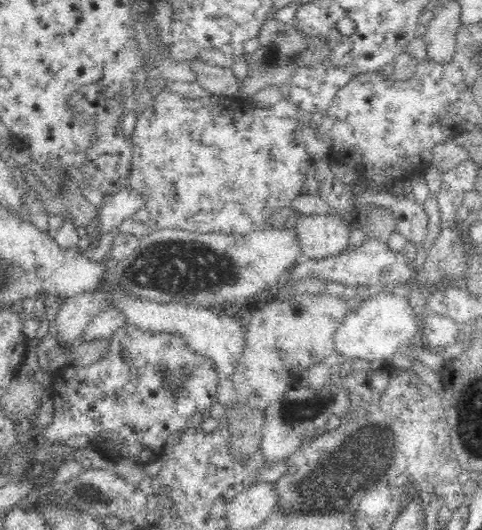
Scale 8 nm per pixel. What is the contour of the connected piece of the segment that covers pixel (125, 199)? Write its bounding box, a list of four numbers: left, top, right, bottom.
[92,188,146,237]

